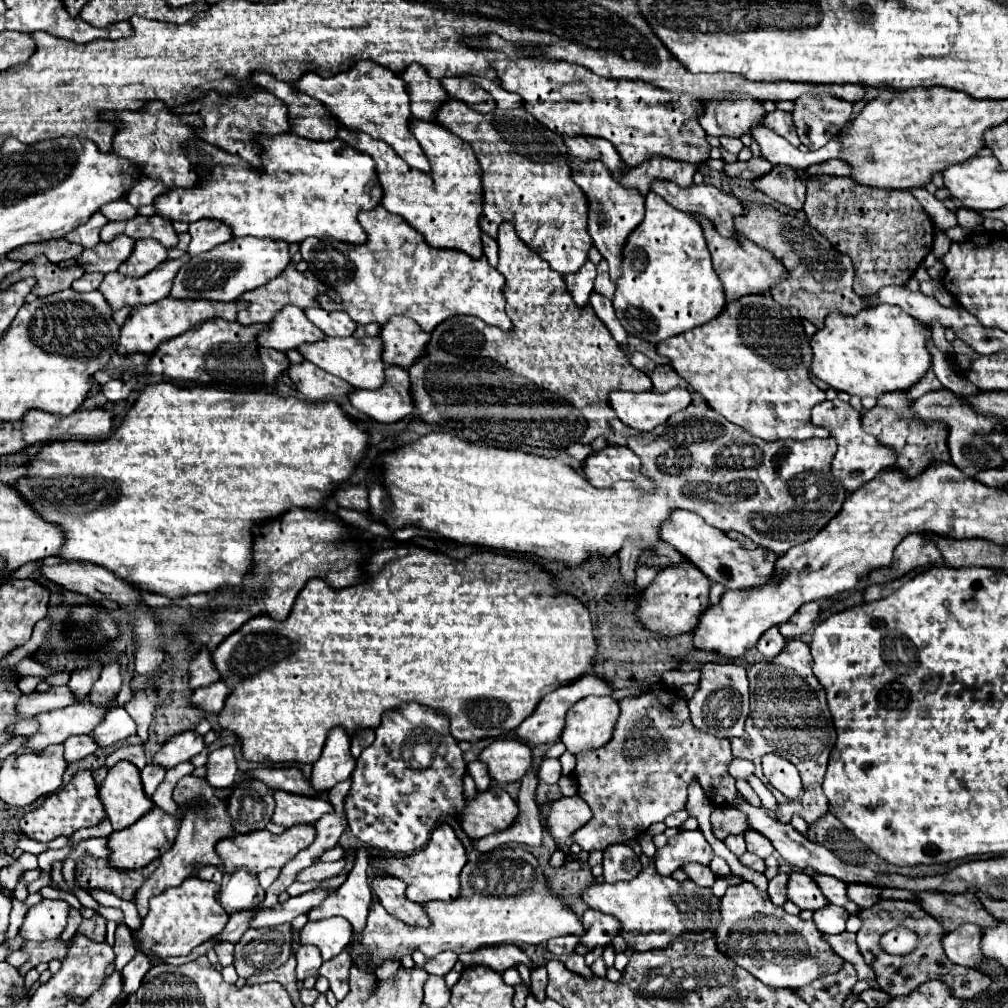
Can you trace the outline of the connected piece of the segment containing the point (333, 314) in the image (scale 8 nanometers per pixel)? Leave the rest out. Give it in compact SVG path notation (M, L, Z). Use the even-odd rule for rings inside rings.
M314 307L306 309L304 313L328 337L348 337L358 327L344 311L324 311L320 307Z

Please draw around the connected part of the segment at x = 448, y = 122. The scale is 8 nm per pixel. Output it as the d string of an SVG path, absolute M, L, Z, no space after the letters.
M456 99L440 107L438 123L470 143L482 165L484 211L480 229L496 239L498 225L508 221L514 225L518 237L532 251L540 251L538 255L556 273L576 273L588 259L592 239L588 235L586 197L572 181L568 147L562 137L540 125L526 109L496 109L482 115Z

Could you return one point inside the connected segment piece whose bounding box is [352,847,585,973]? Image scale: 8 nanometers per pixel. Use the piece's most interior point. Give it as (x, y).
(505, 898)

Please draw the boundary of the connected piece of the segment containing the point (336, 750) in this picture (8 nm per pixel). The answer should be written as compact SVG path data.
M336 727L332 733L328 733L322 757L314 763L310 783L318 791L330 791L336 783L346 781L352 775L354 767L356 761L350 753L350 737L344 729Z

